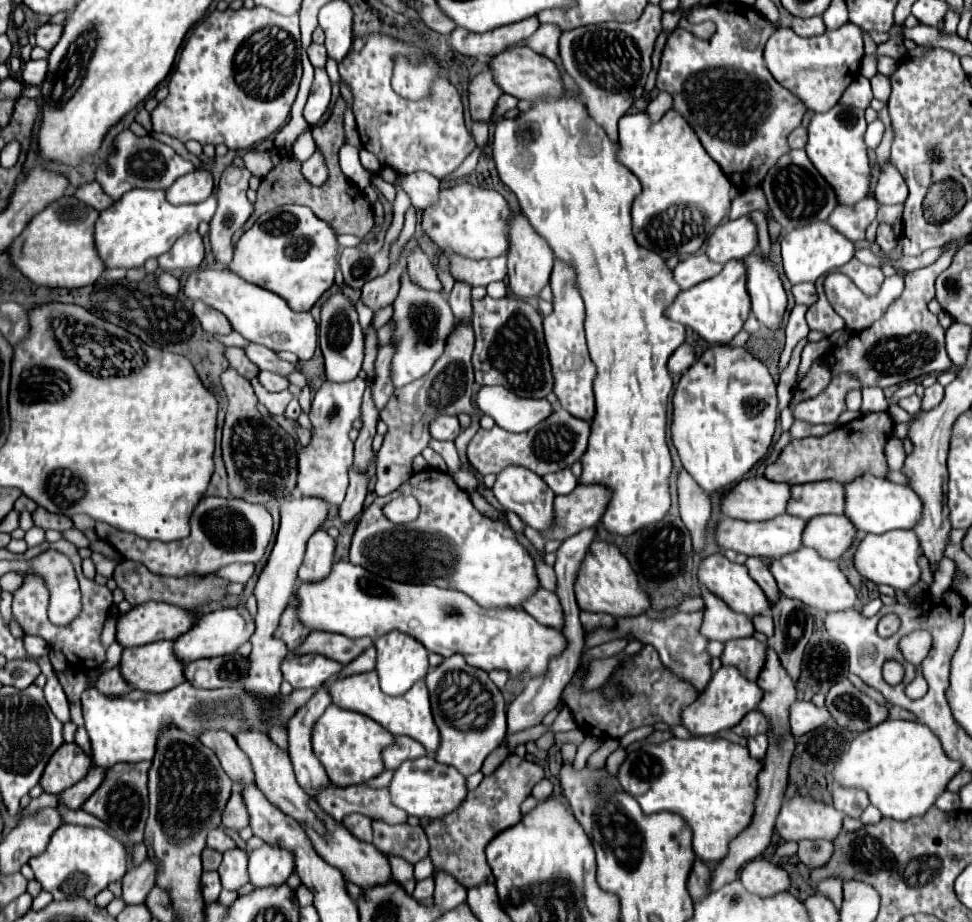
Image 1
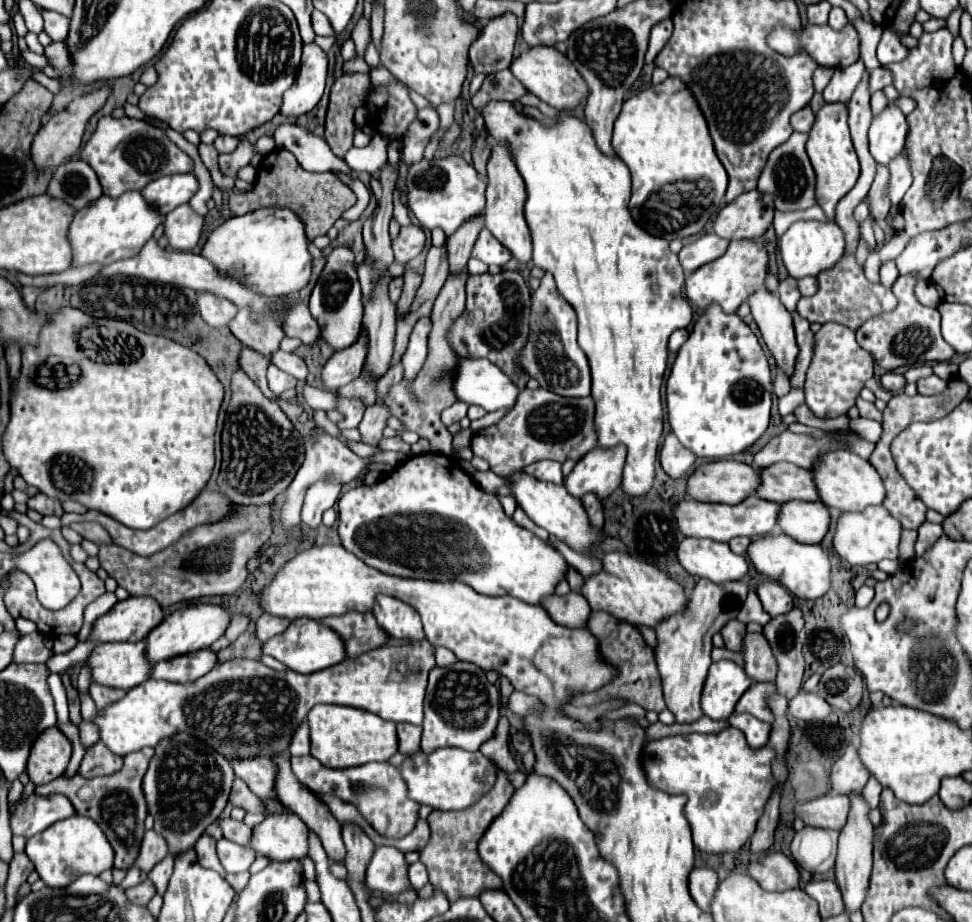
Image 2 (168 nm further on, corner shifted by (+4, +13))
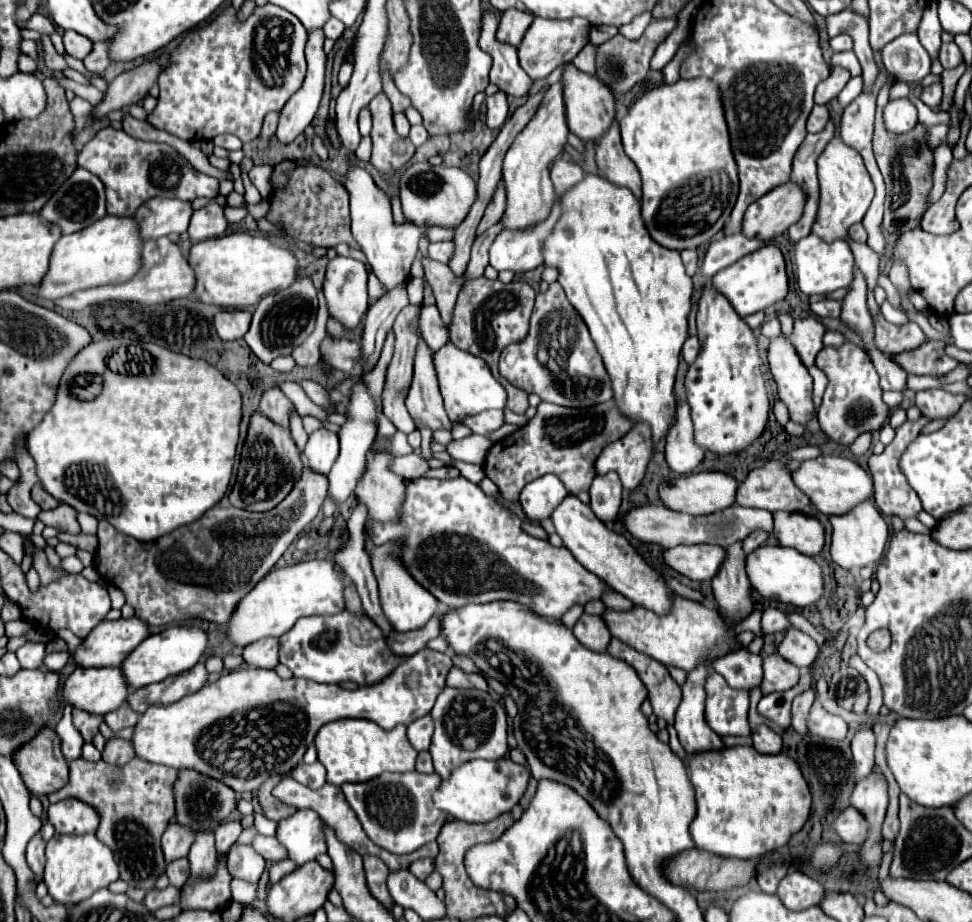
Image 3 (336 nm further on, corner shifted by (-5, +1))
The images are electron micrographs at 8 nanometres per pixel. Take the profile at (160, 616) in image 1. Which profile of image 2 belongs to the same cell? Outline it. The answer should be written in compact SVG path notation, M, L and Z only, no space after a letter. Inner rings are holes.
M129 597L95 621L91 639L99 643L143 641L163 619L165 613L153 597Z

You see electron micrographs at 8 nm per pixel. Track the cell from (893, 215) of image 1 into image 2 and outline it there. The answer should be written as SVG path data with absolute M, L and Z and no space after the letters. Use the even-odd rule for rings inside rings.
M905 153L901 157L897 157L893 161L893 165L889 165L889 195L891 195L891 205L899 207L905 191L911 187L911 173L909 173L909 163L905 159Z

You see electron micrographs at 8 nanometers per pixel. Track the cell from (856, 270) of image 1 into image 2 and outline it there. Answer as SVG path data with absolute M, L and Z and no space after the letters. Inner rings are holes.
M845 253L831 269L821 271L817 275L819 291L811 297L801 297L797 303L797 313L805 317L809 323L829 323L837 321L841 325L847 325L851 329L857 329L865 319L879 315L881 311L891 311L895 307L895 295L891 289L885 289L879 283L871 283L865 277L863 265L857 263L855 253Z

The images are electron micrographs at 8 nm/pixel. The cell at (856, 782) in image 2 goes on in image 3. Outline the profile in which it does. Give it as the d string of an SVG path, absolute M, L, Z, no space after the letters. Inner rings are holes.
M862 727L856 731L852 739L852 753L854 753L858 781L870 775L870 769L874 767L874 745L876 745L876 735L872 727Z

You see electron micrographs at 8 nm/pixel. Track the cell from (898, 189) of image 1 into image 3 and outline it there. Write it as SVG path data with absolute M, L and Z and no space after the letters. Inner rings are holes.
M910 97L890 99L884 107L884 121L888 131L892 133L906 133L918 123L918 113Z

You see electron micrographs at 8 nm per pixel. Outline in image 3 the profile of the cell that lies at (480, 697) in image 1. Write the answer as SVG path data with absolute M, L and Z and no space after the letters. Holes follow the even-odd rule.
M444 687L444 691L436 699L432 717L436 729L432 735L430 753L434 759L434 769L442 779L448 779L450 771L466 761L472 759L496 761L502 759L508 751L508 743L506 743L508 725L506 725L504 705L494 701L486 691Z

